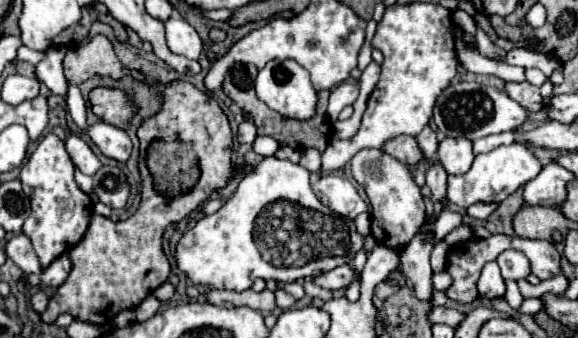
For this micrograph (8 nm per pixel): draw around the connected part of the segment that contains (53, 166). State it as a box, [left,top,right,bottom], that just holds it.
[20,133,92,269]

